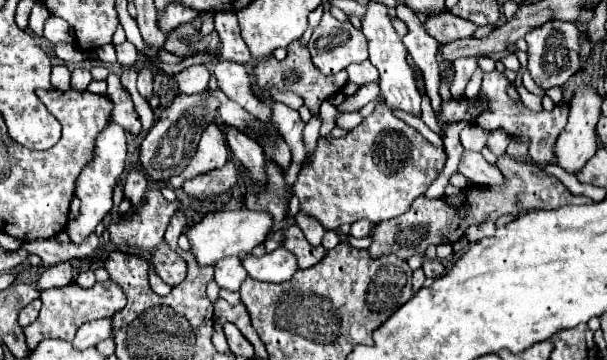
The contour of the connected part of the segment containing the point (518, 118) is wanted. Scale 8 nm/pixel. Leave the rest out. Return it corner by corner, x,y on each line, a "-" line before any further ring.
498,70
484,76
482,94
488,98
492,112
484,112
478,118
478,126
484,130
504,130
514,138
528,138
530,140
530,158
538,164
554,164
554,142
556,142
560,130
566,126
566,116
568,116
566,104
562,102
560,106
554,106
552,112
546,112
546,110
532,112
522,102
510,100
510,96
506,94
508,86
510,86
508,78
502,76

